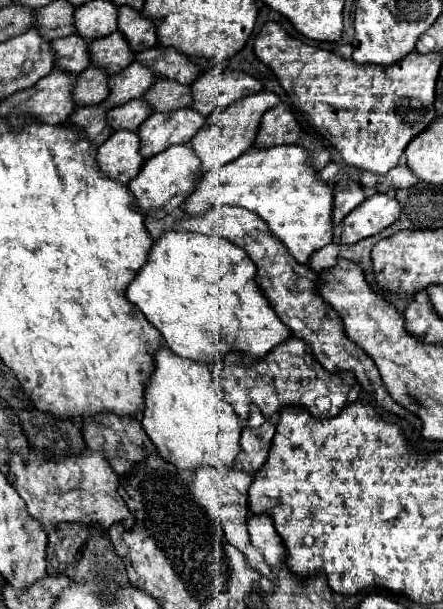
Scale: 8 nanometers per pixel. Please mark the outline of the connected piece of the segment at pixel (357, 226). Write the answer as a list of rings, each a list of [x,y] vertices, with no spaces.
[[[373,195],[365,199],[359,207],[355,207],[345,219],[343,219],[343,243],[353,245],[361,239],[373,237],[381,233],[385,227],[393,225],[401,213],[401,207],[397,199],[389,195]]]

